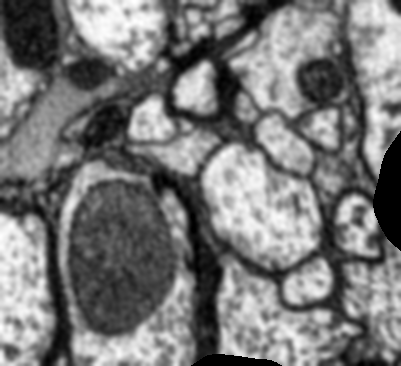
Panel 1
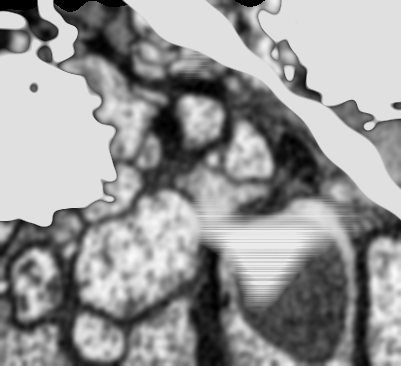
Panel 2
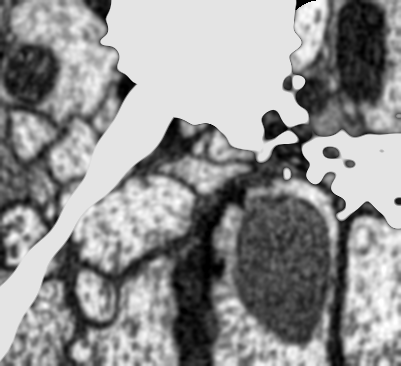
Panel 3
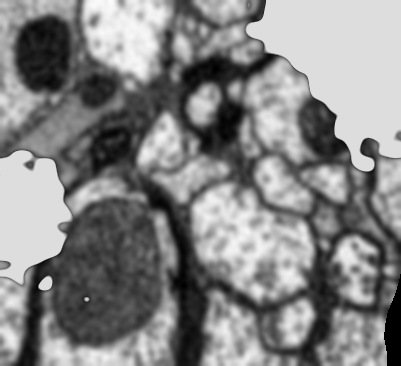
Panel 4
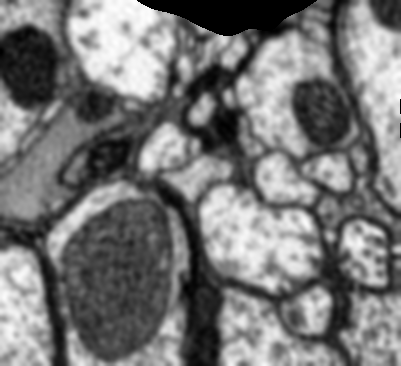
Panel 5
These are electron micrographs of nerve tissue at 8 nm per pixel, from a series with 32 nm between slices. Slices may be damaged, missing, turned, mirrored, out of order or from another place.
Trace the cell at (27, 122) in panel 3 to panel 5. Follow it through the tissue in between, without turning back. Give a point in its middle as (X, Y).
(332, 169)

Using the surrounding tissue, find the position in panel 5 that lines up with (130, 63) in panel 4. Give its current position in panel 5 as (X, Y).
(133, 85)

